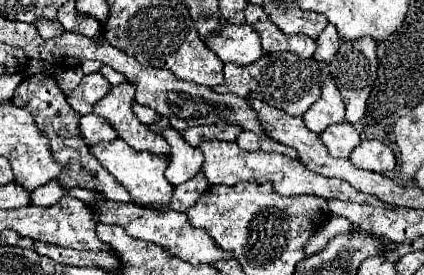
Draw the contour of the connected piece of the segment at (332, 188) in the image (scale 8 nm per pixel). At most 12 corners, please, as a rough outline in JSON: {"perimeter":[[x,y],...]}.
{"perimeter":[[204,141],[212,185],[270,181],[280,195],[382,205],[280,153]]}

